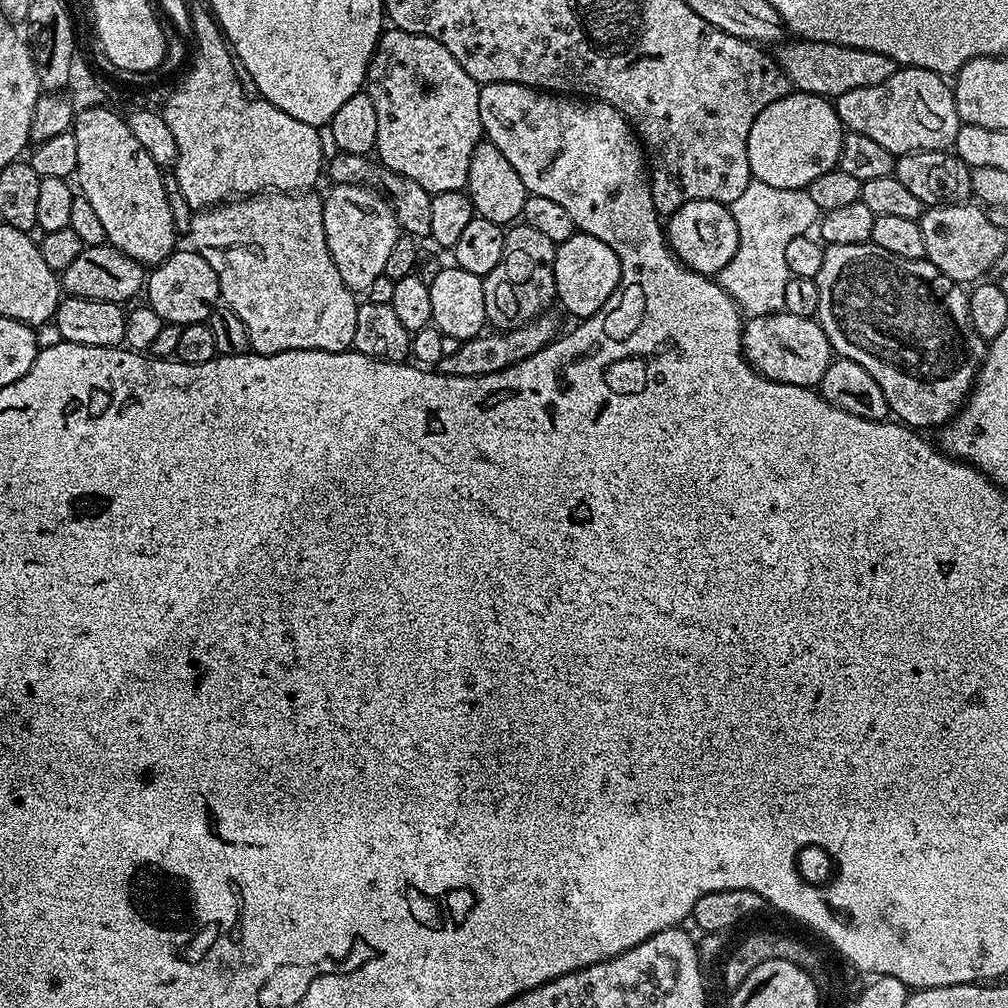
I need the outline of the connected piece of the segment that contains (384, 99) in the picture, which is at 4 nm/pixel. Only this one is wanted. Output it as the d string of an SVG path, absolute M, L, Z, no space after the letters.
M389 27L380 33L380 40L368 63L366 91L378 117L378 138L375 155L380 155L383 167L410 182L418 182L422 190L430 193L458 192L467 189L470 174L470 158L482 143L478 94L481 85L476 83L462 66L458 66L454 54L429 36L410 34L401 28Z

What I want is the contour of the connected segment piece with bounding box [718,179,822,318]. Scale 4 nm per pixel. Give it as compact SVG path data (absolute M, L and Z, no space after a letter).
M752 179L734 198L730 205L734 222L738 222L738 250L734 250L734 258L726 262L726 266L718 273L718 282L732 296L733 302L739 306L745 317L771 316L773 312L783 309L786 298L786 282L790 273L786 266L786 246L793 238L805 235L808 227L819 221L822 213L818 206L814 206L810 194L802 188L779 188L766 186L766 182Z

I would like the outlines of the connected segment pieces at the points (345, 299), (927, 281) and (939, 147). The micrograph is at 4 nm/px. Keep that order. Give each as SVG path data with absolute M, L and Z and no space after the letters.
M273 190L271 192L265 192L255 196L245 196L243 198L230 200L225 203L218 204L214 208L202 208L199 209L195 215L193 215L192 221L190 222L190 228L186 233L187 239L192 239L191 247L195 249L195 251L199 252L202 258L206 258L206 262L210 262L210 267L213 268L214 274L218 274L221 301L223 301L226 307L228 307L230 310L234 310L234 314L238 314L238 318L242 318L242 326L246 326L246 334L250 338L250 349L257 356L269 356L270 354L285 352L286 350L322 350L323 352L346 352L352 348L352 343L354 342L354 326L358 323L358 296L357 293L346 287L342 282L342 274L338 274L338 266L334 266L334 258L330 258L330 250L326 246L326 226L322 222L324 202L319 195L316 197L314 193L315 191L312 190L305 191L303 194L277 192Z
M871 242L854 246L827 245L822 270L814 277L818 286L815 319L822 326L833 353L839 359L858 362L886 394L889 413L909 428L939 429L964 407L972 383L984 361L986 340L970 322L965 285L958 284L926 258L898 258Z
M900 66L878 86L846 90L846 94L835 97L836 113L847 131L874 138L895 157L922 150L943 152L955 145L962 123L956 109L956 93L944 80L947 79L938 72Z

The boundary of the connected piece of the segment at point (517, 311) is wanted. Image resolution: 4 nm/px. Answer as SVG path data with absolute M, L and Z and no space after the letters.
M516 222L504 233L502 258L498 266L483 277L488 324L496 330L517 328L530 322L556 300L554 258L556 245L528 224Z

